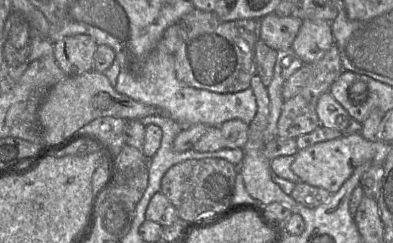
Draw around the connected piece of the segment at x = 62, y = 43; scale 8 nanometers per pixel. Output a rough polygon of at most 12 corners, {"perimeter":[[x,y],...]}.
{"perimeter":[[88,35],[54,43],[67,76],[94,71],[97,47]]}

